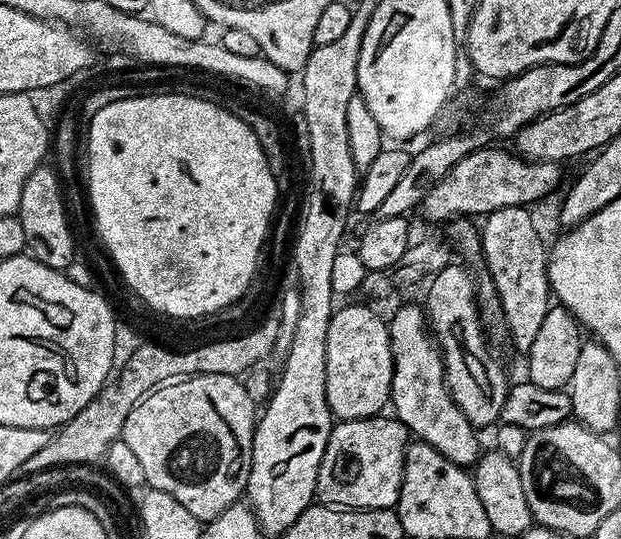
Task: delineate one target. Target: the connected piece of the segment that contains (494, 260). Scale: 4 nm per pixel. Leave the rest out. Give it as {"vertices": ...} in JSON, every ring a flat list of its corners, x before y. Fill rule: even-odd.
{"vertices":[[516,205,496,209,484,218,481,230,481,257,488,276,493,278,501,300,503,325,509,328,513,345,527,351,539,335,539,326,551,307,549,288,549,266,547,264,547,245,537,234,537,225,528,208]]}

